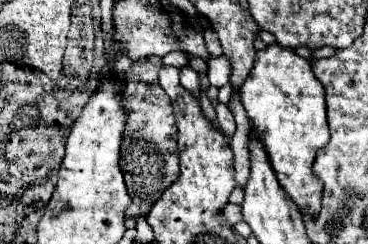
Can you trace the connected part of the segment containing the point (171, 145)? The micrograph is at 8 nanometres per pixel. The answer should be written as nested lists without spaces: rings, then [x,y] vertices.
[[[162,57],[134,61],[128,73],[128,81],[122,87],[122,95],[126,95],[128,99],[126,111],[130,111],[130,115],[126,117],[126,133],[122,133],[122,173],[132,197],[132,205],[126,209],[126,217],[134,219],[146,217],[150,213],[150,207],[158,201],[158,195],[166,187],[170,187],[174,179],[178,179],[180,171],[172,103],[164,93],[164,89],[156,83],[160,67],[162,67]]]

